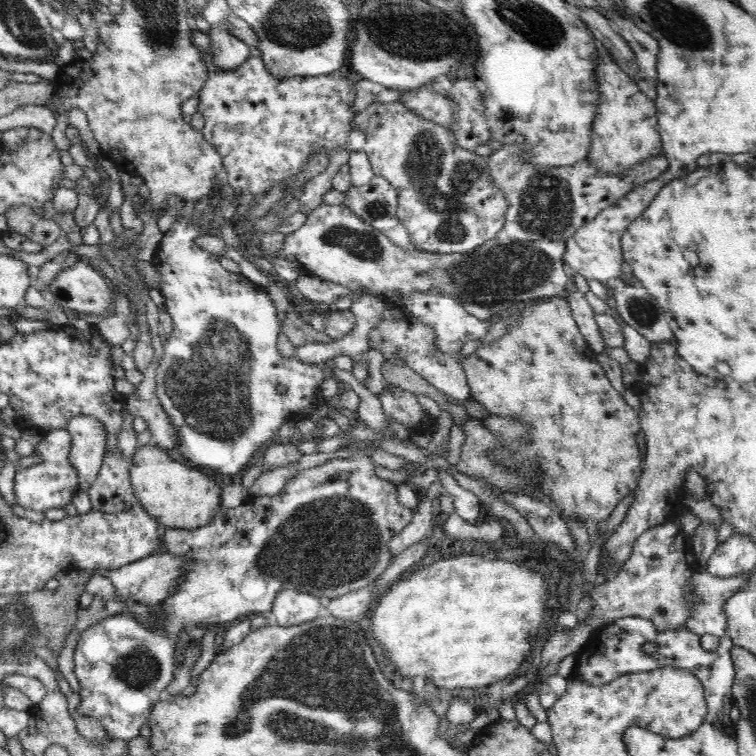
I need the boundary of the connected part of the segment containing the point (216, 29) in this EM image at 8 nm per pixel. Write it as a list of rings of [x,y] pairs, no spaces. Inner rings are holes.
[[[228,20],[211,26],[210,41],[212,42],[212,63],[215,72],[226,73],[238,69],[253,54],[253,48],[248,47],[242,40],[230,35]]]

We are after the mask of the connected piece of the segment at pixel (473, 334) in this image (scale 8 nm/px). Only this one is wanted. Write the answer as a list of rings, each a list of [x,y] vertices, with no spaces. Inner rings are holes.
[[[434,288],[430,292],[415,292],[414,290],[412,296],[402,297],[400,306],[404,308],[406,314],[412,314],[422,324],[434,329],[435,350],[438,352],[458,351],[466,342],[483,338],[490,326],[490,322],[468,314],[458,300],[438,288]]]

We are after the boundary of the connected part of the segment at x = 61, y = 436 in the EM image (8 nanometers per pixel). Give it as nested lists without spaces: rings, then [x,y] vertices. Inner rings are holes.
[[[67,428],[43,434],[43,439],[35,448],[42,462],[30,467],[15,468],[13,485],[15,500],[19,506],[45,514],[51,508],[66,508],[73,502],[72,498],[79,492],[80,485],[74,466],[70,463],[71,446],[71,434]]]

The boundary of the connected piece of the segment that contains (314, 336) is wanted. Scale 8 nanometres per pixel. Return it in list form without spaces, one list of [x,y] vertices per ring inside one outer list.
[[[290,304],[281,327],[282,332],[294,346],[301,346],[309,342],[325,343],[332,341],[332,338],[328,334],[324,334],[324,331],[317,331],[310,323],[302,320],[293,304]]]

